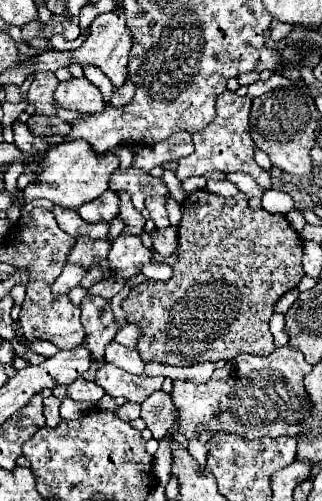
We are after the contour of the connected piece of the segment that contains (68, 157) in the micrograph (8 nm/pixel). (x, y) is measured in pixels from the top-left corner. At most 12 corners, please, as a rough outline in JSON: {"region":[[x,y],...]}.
{"region":[[88,142],[40,156],[24,202],[76,210],[108,190],[118,160]]}

